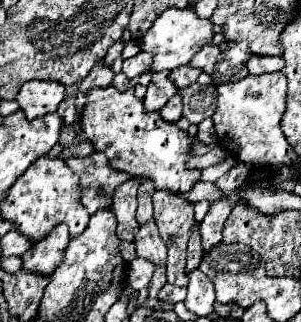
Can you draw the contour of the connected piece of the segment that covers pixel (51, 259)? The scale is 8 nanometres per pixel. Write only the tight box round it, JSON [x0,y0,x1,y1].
[21,226,69,276]

